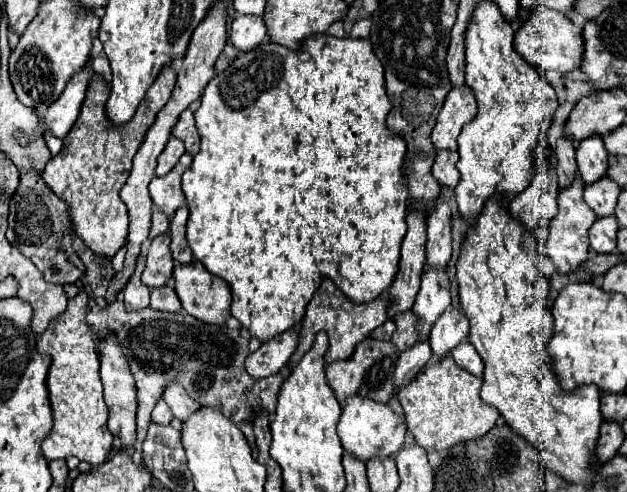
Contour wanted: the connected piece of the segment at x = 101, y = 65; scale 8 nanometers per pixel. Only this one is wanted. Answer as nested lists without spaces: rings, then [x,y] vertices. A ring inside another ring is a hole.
[[[100,53],[98,57],[92,59],[92,67],[94,67],[94,73],[102,75],[102,79],[104,79],[106,83],[110,83],[110,65],[108,65],[104,53]]]

